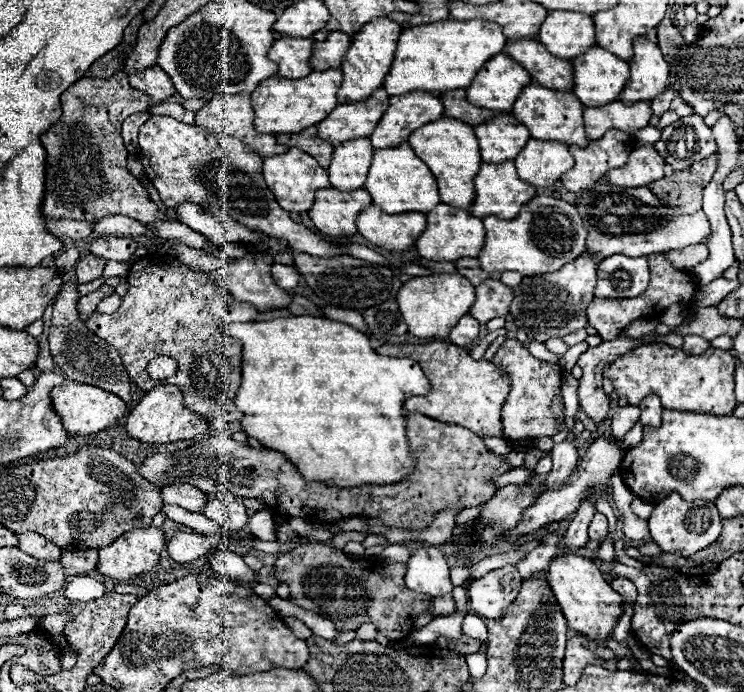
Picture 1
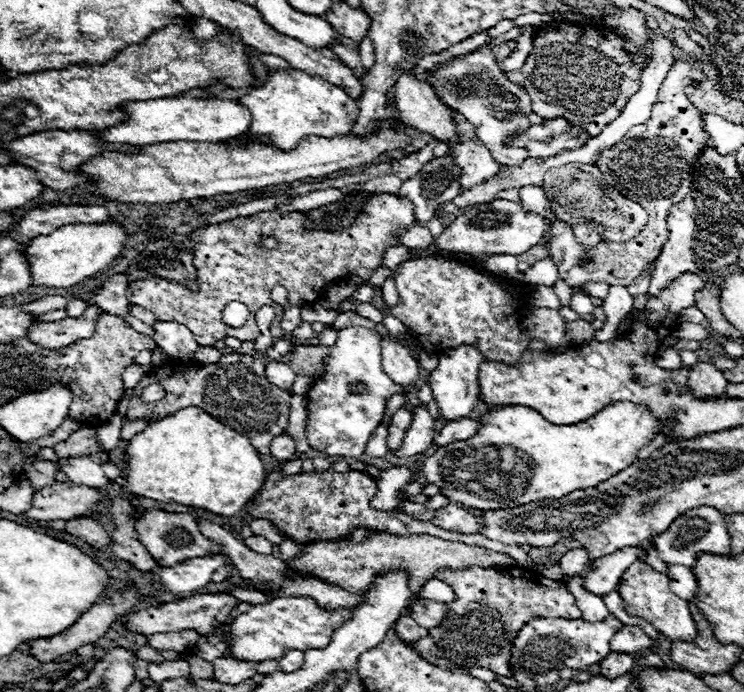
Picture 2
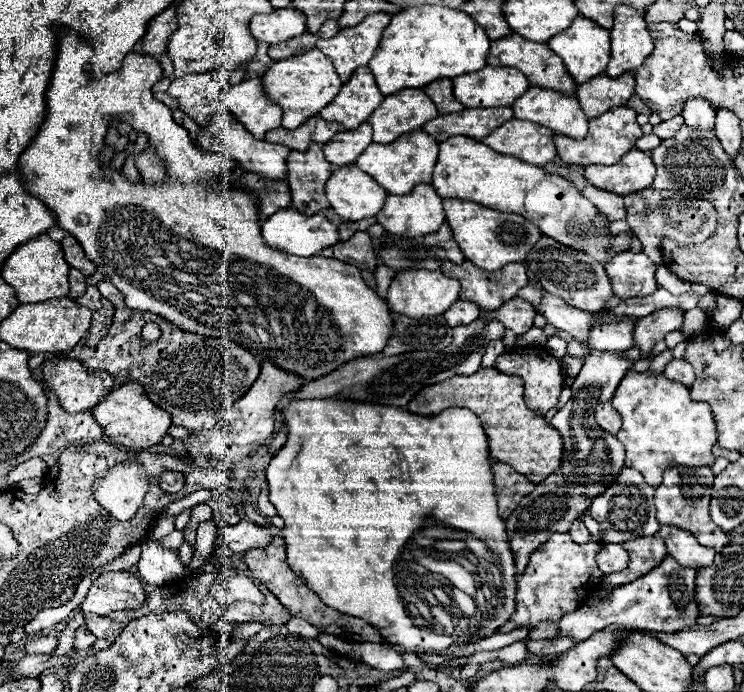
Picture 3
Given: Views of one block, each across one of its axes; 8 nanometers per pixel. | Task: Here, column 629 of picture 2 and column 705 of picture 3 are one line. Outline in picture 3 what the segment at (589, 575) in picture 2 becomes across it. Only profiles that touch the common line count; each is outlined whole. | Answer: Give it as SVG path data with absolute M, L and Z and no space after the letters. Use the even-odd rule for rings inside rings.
M660 528L654 536L664 538L668 546L668 554L682 566L700 570L714 562L716 550L700 546L698 540L690 532L684 532L682 528Z

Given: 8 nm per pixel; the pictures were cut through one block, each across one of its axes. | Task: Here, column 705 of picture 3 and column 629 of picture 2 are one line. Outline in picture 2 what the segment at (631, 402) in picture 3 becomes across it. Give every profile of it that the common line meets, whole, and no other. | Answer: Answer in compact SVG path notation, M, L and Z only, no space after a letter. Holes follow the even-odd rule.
M616 402L608 404L600 412L596 412L592 418L570 424L570 426L556 426L542 418L536 410L526 406L504 406L496 408L492 412L486 412L482 416L484 426L480 432L464 442L452 442L446 446L440 446L422 466L424 478L430 484L440 486L442 494L448 496L456 504L466 504L478 510L498 510L498 508L512 508L522 506L536 500L546 498L562 498L570 494L572 490L584 490L590 486L596 486L598 482L608 480L616 472L628 468L638 458L638 450L648 446L658 430L660 424L650 412L648 406L632 404L632 402Z

